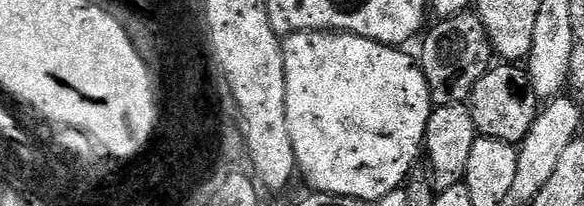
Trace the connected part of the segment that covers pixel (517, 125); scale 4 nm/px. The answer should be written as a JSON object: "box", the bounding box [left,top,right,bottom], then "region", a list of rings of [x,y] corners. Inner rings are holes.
{"box":[469,63,540,146],"region":[[[499,63],[488,69],[487,74],[477,79],[469,104],[478,136],[501,139],[513,146],[518,146],[527,138],[540,112],[535,106],[537,98],[526,68],[515,63]]]}

